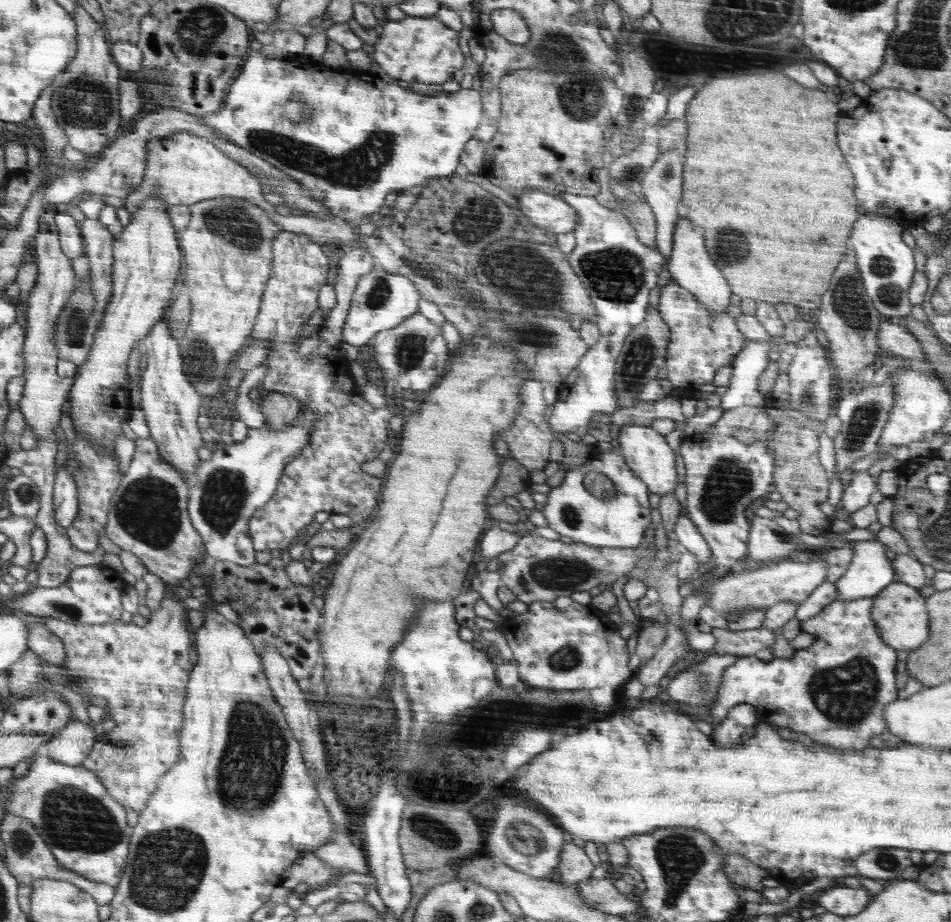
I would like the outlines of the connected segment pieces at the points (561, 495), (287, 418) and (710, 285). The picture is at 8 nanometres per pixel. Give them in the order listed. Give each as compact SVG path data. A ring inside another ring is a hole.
M618 448L604 452L594 460L590 459L576 470L566 472L562 483L547 493L543 515L552 530L572 538L574 543L588 544L594 548L636 548L644 541L644 532L650 520L648 488L632 473Z
M280 392L265 394L257 401L260 411L264 413L264 428L286 429L292 424L300 411L300 402L294 396Z
M679 218L672 238L672 251L668 260L668 270L672 280L688 292L693 293L697 300L701 301L710 310L710 313L713 313L714 317L726 315L724 308L730 306L731 286L728 286L728 282L722 278L722 272L718 270L716 262L709 255L709 252L706 252L702 236L696 234L696 230L688 222L688 218Z

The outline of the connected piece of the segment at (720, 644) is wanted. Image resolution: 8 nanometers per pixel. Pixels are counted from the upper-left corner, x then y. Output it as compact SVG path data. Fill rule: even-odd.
M712 627L711 633L716 637L716 648L713 653L718 655L750 656L758 650L771 649L776 642L776 634L766 627L740 632Z

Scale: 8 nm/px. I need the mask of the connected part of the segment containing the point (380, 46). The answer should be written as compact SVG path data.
M406 15L402 20L388 21L383 26L375 44L374 60L384 73L394 79L408 83L444 84L464 64L464 54L458 42L458 30L450 28L438 17Z

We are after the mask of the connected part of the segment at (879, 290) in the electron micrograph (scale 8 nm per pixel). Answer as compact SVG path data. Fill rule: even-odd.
M865 214L862 220L857 220L854 224L854 236L850 236L850 250L857 257L858 268L861 269L861 277L864 281L866 295L873 301L874 308L881 312L883 316L889 317L906 317L911 315L913 306L908 298L910 285L913 276L918 272L918 252L914 252L914 248L910 248L905 243L905 233L908 225L899 223L898 220L884 219L883 216Z

